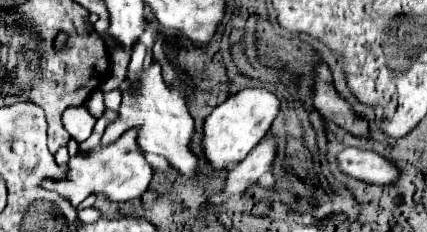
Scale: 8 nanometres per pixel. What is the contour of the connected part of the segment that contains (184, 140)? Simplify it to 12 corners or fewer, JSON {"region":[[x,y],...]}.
{"region":[[156,70],[120,84],[101,145],[136,128],[140,150],[196,176],[194,120]]}

